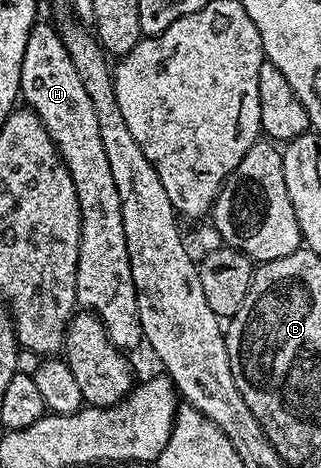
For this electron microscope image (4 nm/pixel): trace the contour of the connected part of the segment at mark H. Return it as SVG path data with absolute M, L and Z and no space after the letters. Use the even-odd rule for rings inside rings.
M50 22L42 23L35 23L28 34L28 46L24 46L22 51L24 60L20 66L20 96L48 130L76 186L82 219L76 270L78 304L100 318L108 338L115 346L131 350L138 343L141 345L144 337L138 317L136 286L132 282L132 266L128 262L128 246L124 242L120 194L116 194L112 166L108 166L104 142L100 142L100 126L96 126L92 98L88 98L84 82L80 82L80 74L76 74L76 66L72 66L72 58L68 58L68 50L57 27Z

